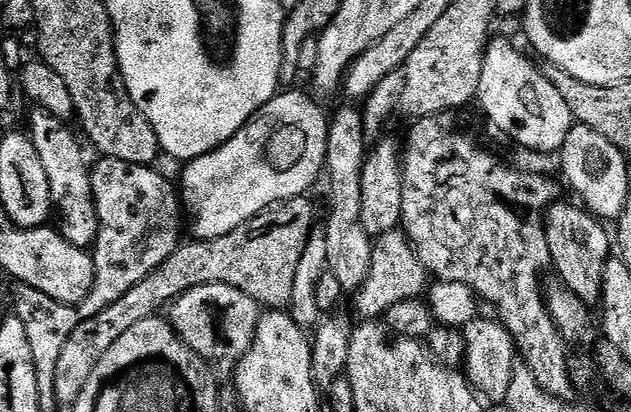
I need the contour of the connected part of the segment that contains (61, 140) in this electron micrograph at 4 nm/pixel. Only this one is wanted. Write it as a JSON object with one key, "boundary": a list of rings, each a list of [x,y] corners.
{"boundary":[[[33,108],[28,117],[26,132],[32,138],[34,151],[46,170],[46,183],[50,183],[50,199],[54,210],[54,225],[60,234],[74,247],[88,249],[92,247],[99,231],[99,219],[92,198],[90,161],[84,158],[84,149],[80,146],[81,138],[68,130],[68,121],[59,121],[50,111]]]}

